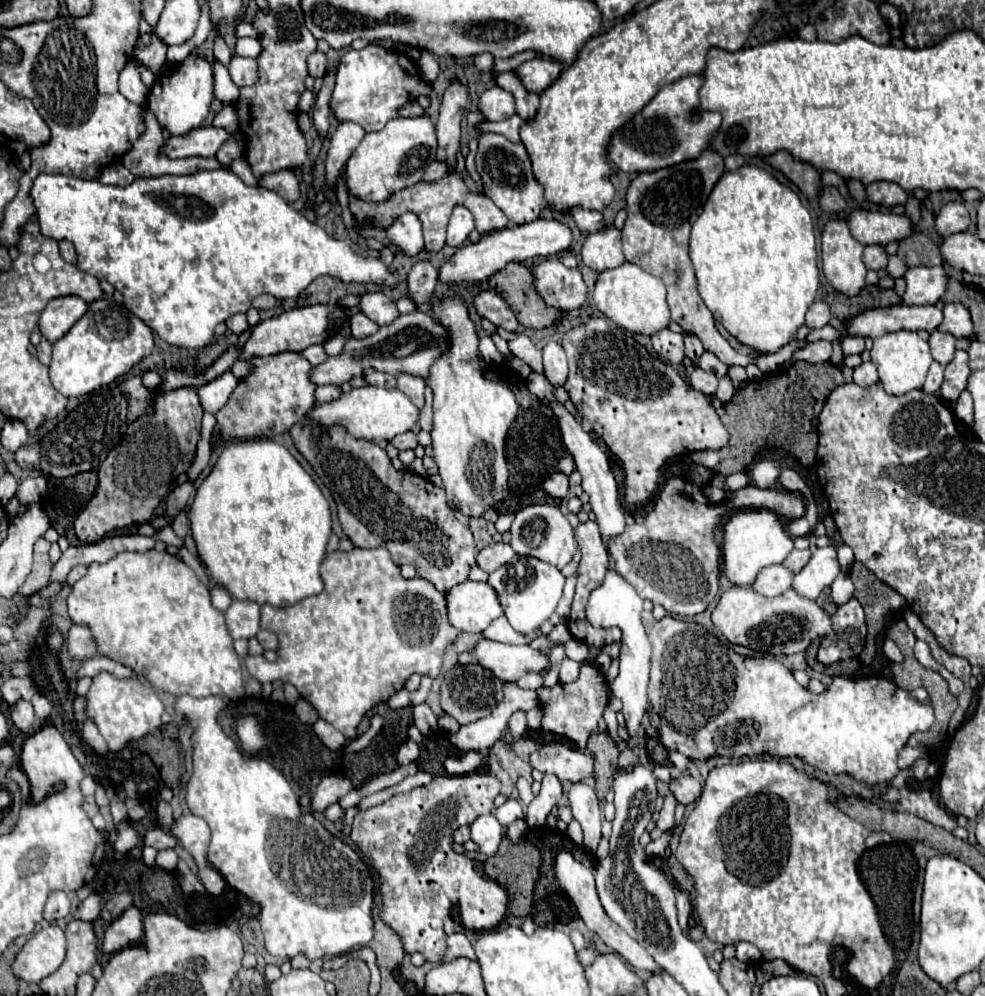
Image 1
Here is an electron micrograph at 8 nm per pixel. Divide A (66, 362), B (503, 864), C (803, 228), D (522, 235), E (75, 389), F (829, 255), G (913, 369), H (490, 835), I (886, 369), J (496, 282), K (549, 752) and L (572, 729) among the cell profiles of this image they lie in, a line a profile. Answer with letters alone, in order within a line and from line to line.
A E
B
C
D
F
G I
H
J
K
L

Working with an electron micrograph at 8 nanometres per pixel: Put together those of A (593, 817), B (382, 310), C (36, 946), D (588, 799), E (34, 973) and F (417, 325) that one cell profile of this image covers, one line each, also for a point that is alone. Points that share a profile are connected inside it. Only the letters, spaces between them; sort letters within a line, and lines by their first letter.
A D
B
C E
F

